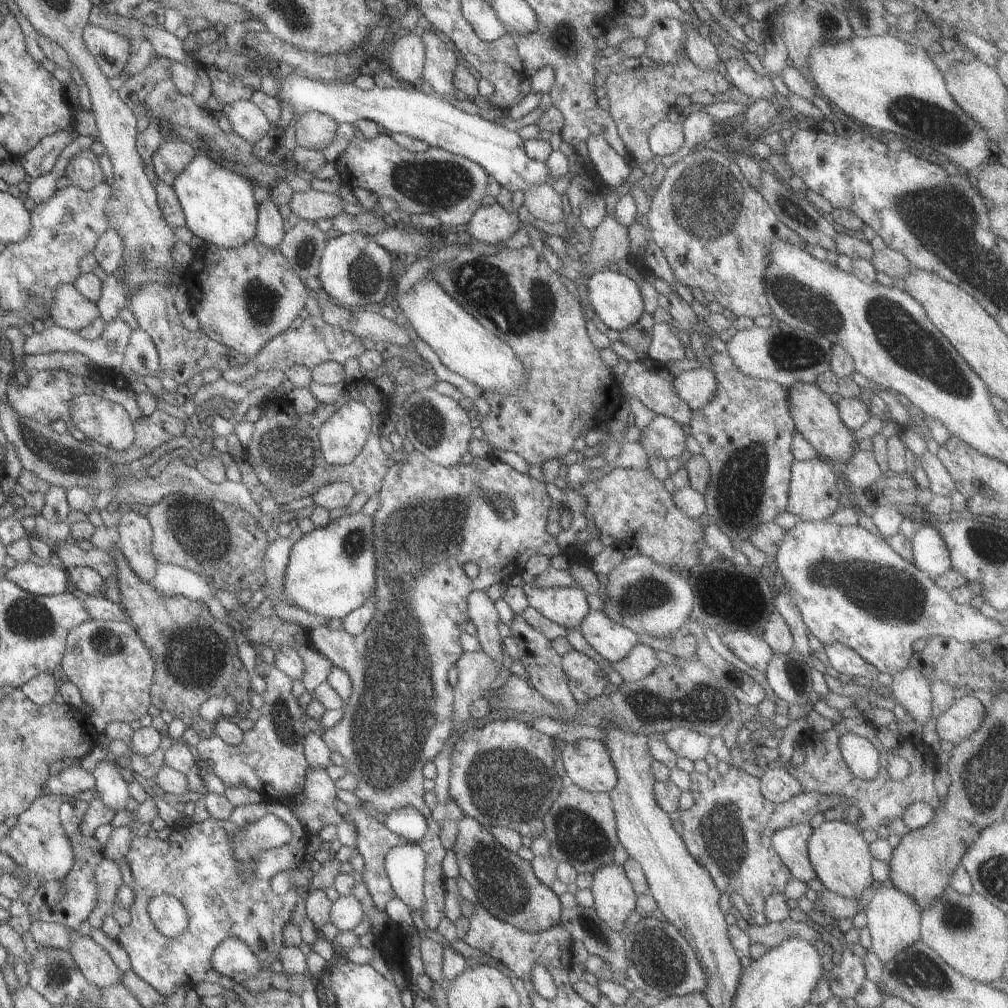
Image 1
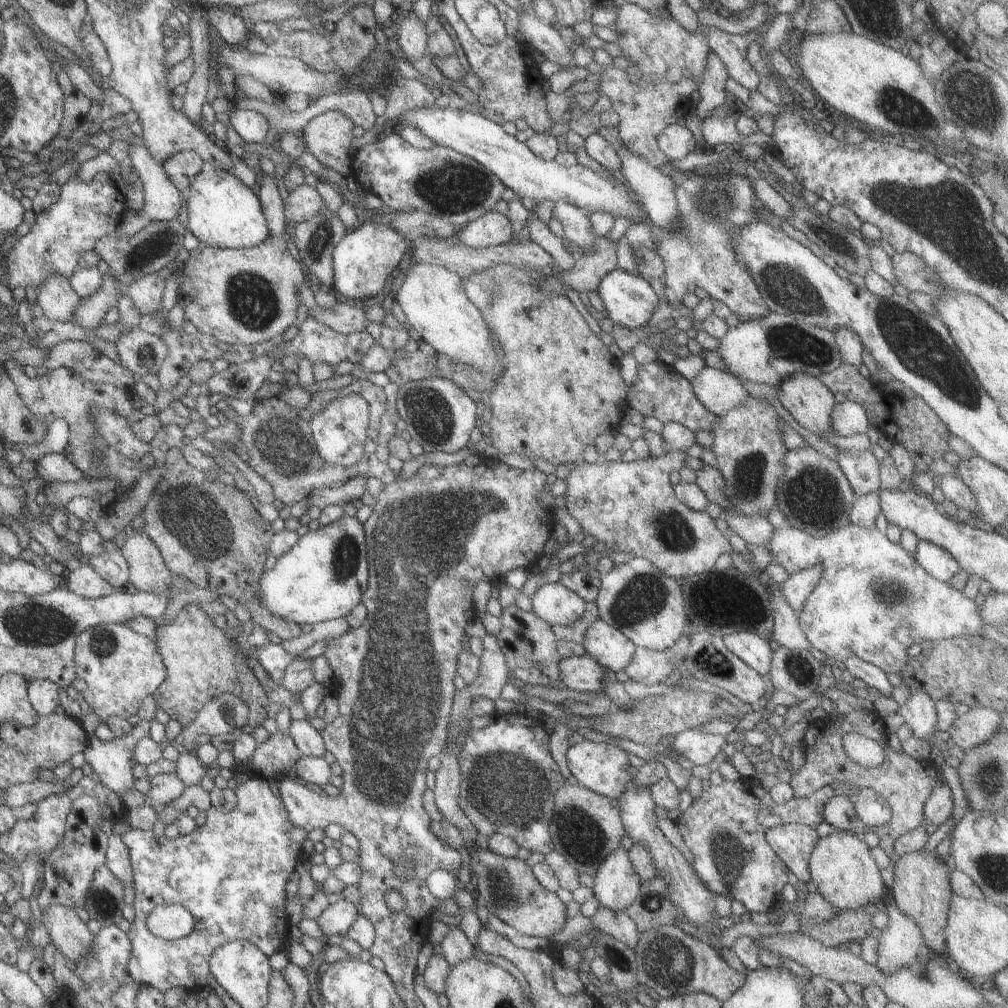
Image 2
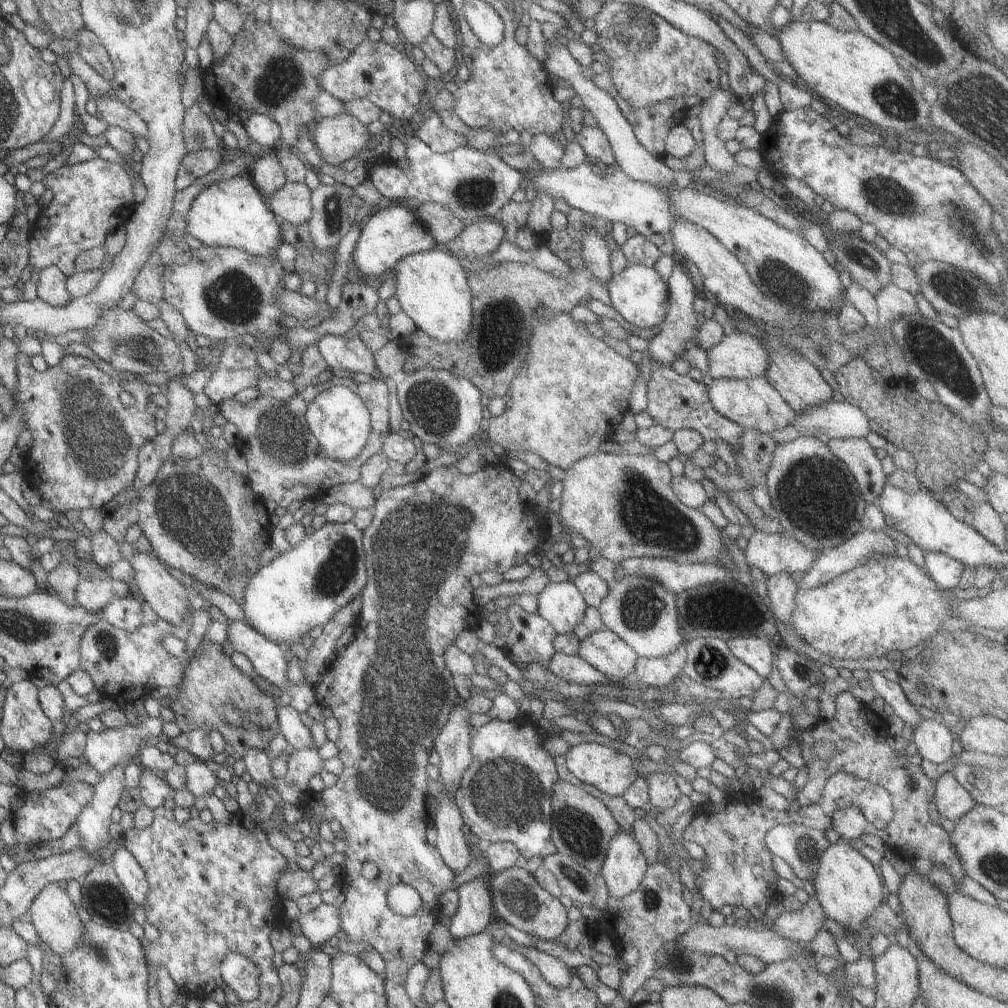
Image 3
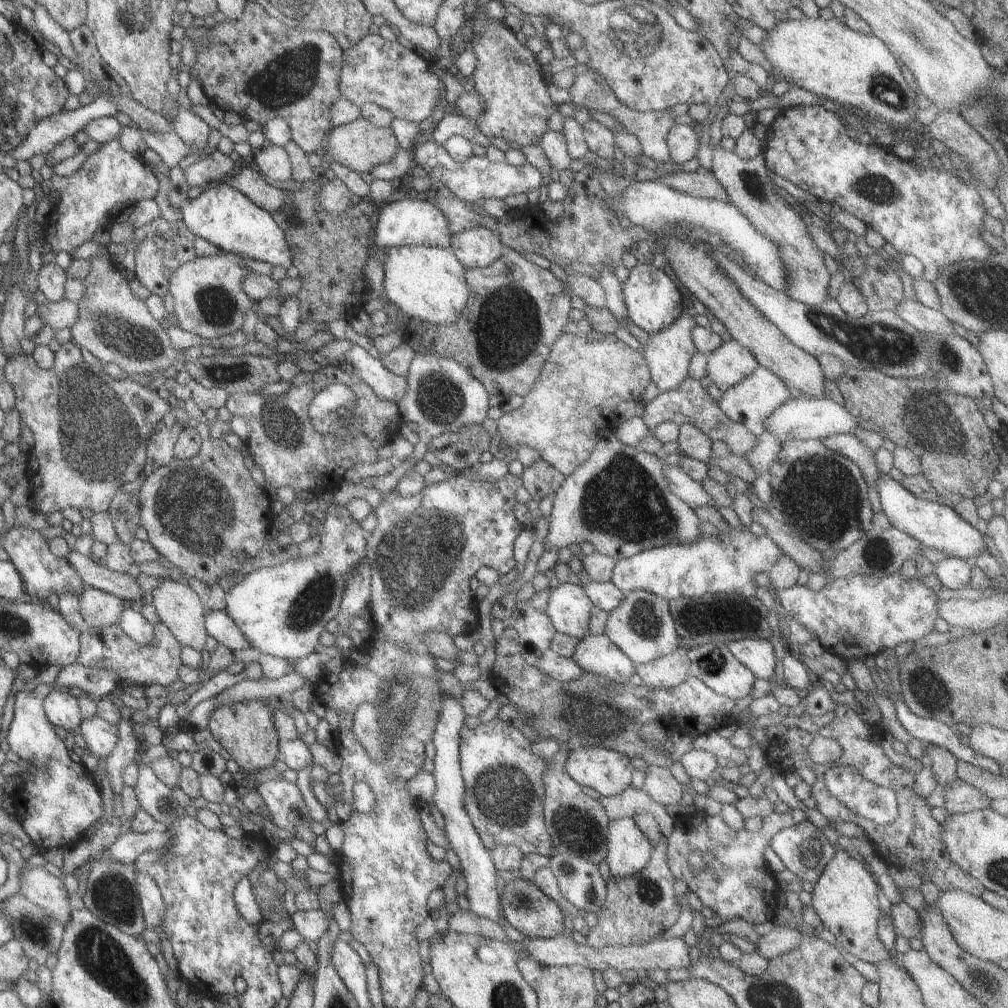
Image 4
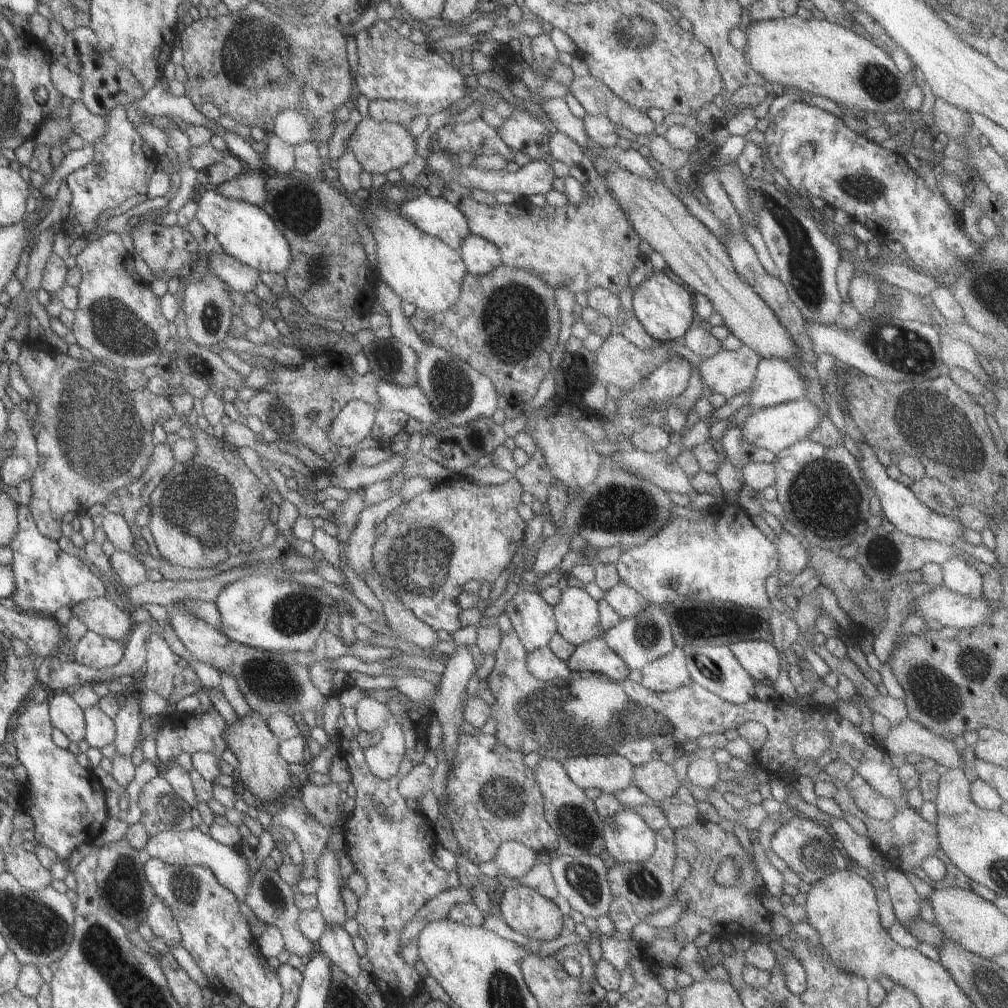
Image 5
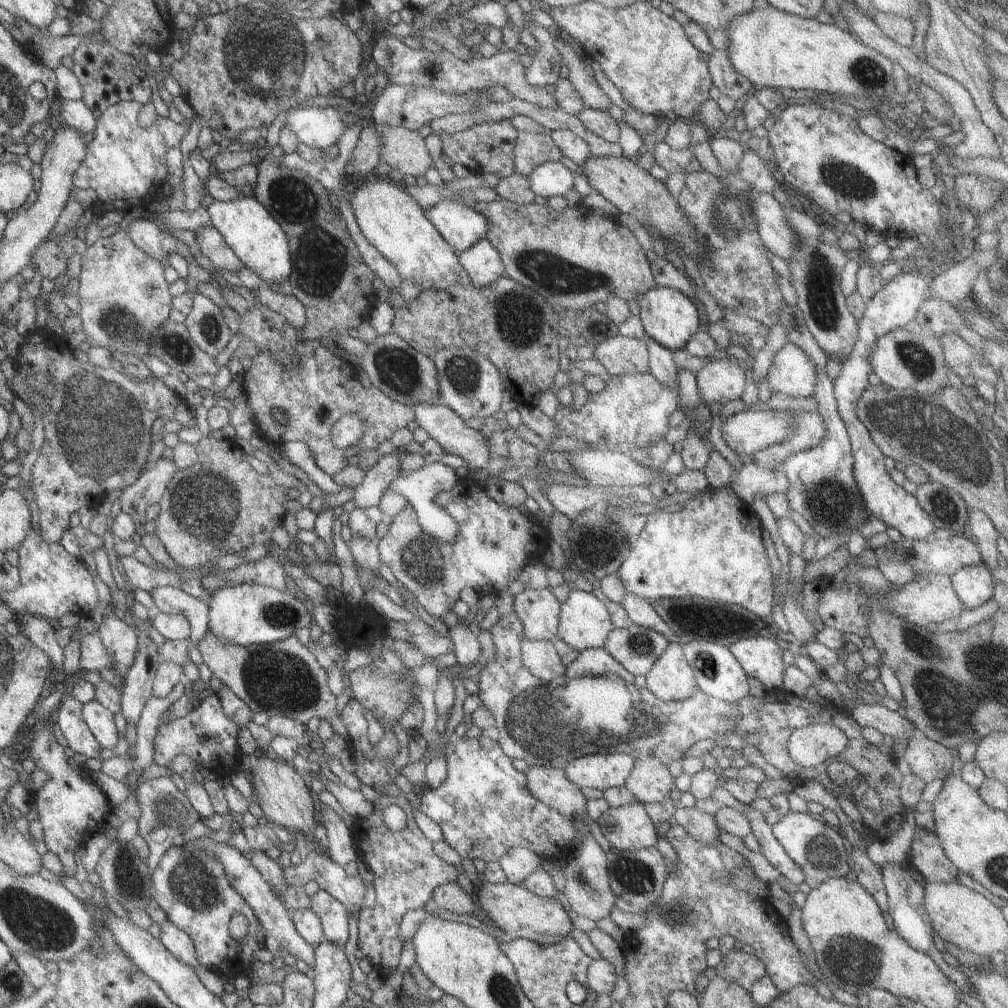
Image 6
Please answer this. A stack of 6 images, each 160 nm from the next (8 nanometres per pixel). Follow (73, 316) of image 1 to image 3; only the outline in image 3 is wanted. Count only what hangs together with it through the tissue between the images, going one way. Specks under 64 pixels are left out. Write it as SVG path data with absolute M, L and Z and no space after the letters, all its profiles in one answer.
M47 265L39 271L36 297L56 307L63 306L71 300L66 289L66 276L56 266Z

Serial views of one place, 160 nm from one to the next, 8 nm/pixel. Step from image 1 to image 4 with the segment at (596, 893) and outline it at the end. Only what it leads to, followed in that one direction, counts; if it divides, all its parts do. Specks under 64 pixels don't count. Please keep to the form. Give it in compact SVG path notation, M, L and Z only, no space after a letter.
M632 817L608 821L605 838L604 861L611 877L631 876L647 864L652 844L633 822Z

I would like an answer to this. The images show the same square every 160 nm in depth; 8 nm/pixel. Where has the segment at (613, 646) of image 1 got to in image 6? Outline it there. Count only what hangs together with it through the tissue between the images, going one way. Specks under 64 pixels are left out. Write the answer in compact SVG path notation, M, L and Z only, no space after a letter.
M591 647L575 657L573 662L564 665L563 680L584 676L617 674L625 683L633 683L634 676L629 674L603 647Z

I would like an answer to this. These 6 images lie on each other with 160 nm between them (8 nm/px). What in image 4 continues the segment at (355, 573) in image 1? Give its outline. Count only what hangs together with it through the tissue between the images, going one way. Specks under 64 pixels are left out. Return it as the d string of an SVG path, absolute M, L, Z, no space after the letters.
M329 499L325 506L325 520L319 526L316 540L317 552L311 556L298 556L283 564L270 567L259 567L244 574L240 582L226 591L224 610L235 626L242 630L243 638L256 652L277 656L284 660L299 659L311 654L318 644L317 638L324 630L325 623L334 618L340 607L346 574L354 569L365 556L365 531L356 520L353 520L345 507L336 505Z

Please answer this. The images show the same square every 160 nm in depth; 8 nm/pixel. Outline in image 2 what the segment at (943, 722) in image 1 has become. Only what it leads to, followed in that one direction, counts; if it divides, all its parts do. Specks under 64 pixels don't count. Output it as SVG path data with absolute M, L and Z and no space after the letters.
M973 706L967 712L956 716L950 728L947 728L949 738L963 750L978 746L991 738L997 732L1002 718L991 708Z

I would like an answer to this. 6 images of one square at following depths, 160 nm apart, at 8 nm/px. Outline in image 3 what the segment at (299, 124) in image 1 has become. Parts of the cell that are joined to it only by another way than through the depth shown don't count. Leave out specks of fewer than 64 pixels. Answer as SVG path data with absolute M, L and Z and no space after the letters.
M347 114L319 117L309 136L318 156L327 165L336 166L368 149L371 138L366 125Z

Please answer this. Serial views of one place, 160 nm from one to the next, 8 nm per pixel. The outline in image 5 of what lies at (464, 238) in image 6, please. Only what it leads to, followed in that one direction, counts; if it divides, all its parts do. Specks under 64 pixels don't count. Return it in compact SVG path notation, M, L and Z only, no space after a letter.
M421 195L413 200L404 200L397 210L406 221L422 233L439 239L453 250L470 233L466 216L443 197Z

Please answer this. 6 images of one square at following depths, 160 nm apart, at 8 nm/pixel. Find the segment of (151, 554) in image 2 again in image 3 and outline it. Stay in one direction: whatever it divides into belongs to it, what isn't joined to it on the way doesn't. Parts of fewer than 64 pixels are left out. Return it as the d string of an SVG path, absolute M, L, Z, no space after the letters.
M133 553L128 560L133 568L132 584L141 592L151 610L168 622L169 626L178 625L187 616L189 598L192 591L185 589L171 576L163 564L155 557L145 553Z

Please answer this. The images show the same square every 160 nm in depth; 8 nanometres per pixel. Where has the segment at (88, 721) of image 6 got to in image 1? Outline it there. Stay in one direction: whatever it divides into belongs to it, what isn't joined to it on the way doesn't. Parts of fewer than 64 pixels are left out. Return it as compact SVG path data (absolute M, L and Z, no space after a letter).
M113 761L99 762L92 771L94 790L105 808L119 812L125 809L128 800L127 782L117 772Z

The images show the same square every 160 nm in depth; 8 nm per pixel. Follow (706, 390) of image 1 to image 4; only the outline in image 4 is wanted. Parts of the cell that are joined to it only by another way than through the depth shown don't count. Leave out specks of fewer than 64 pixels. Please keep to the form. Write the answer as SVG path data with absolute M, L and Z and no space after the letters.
M757 365L757 368L743 380L725 389L716 403L727 418L742 424L747 432L758 437L764 431L767 415L789 398L791 398L789 389L783 381L766 368Z

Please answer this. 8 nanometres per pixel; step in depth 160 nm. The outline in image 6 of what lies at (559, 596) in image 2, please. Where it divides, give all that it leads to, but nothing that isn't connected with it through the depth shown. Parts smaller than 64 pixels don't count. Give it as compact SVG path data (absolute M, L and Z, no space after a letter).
M571 590L559 605L556 637L577 652L591 647L602 647L605 637L613 627L607 612L606 601L598 600L591 593Z

